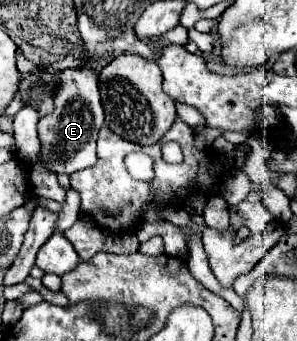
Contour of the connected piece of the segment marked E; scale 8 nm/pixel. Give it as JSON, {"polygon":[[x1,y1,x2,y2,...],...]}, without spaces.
{"polygon":[[65,69,57,75,55,109,37,123,41,139,41,159,57,175,71,175,95,163,95,143,103,127,103,107,99,95,99,75,91,69]]}

